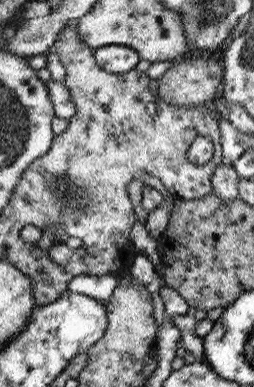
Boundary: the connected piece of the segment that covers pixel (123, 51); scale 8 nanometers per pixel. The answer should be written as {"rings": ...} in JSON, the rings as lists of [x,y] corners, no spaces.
{"rings":[[[111,44],[94,50],[95,60],[106,72],[124,74],[134,70],[139,54],[128,45]]]}

